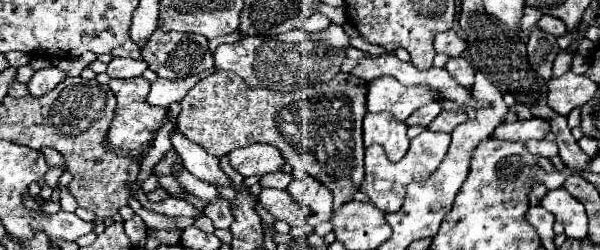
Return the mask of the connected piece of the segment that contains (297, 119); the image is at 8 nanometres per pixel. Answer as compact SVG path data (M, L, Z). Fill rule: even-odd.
M219 70L199 80L181 100L183 110L177 118L177 130L185 134L189 140L193 140L195 144L203 146L213 156L223 156L235 148L243 148L255 142L271 144L279 148L285 162L293 166L295 178L303 178L307 174L317 178L333 192L335 208L339 208L341 204L353 200L365 176L365 170L363 170L365 146L363 146L363 134L361 134L361 122L367 114L365 94L367 94L365 80L343 72L339 72L331 82L319 84L315 88L305 88L297 92L273 92L267 88L249 88L245 80L237 78L237 74Z

